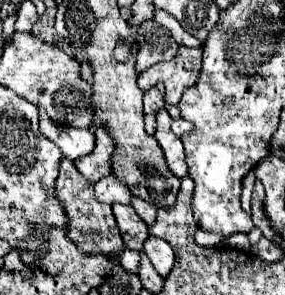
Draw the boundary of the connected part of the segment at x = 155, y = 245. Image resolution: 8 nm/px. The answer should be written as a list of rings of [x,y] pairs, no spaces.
[[[150,236],[146,242],[144,242],[144,252],[146,256],[152,260],[154,268],[158,270],[158,274],[162,278],[168,276],[168,272],[174,268],[174,250],[172,246],[166,242],[166,240],[160,240],[156,236]]]

